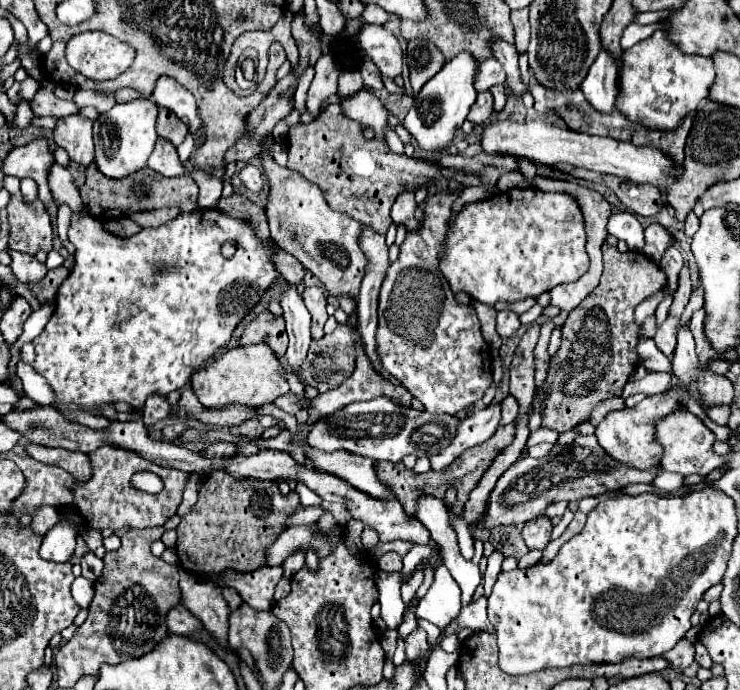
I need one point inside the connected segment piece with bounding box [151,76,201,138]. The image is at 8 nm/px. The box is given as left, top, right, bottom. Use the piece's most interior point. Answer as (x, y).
(168, 93)

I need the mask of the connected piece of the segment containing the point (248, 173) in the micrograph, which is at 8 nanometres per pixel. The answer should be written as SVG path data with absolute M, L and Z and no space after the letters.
M247 164L239 170L239 178L241 182L247 186L247 190L251 192L259 192L263 188L263 176L261 176L261 170L255 168L253 164Z

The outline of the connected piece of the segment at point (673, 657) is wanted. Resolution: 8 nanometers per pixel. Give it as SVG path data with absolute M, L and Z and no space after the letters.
M681 640L673 650L669 650L665 654L665 660L669 662L671 668L675 670L685 670L687 666L693 664L693 656L695 656L695 646L689 640Z

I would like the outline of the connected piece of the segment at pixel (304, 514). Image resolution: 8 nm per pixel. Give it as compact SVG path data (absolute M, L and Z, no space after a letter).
M311 506L311 508L299 508L297 516L291 518L289 526L299 526L299 524L313 524L319 520L319 516L323 514L323 506Z

